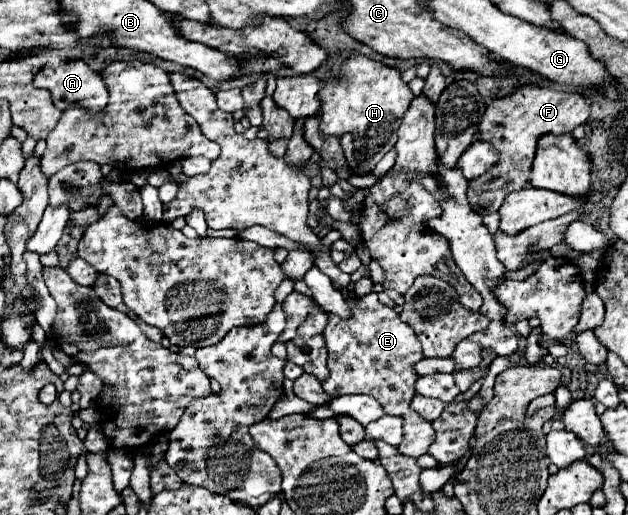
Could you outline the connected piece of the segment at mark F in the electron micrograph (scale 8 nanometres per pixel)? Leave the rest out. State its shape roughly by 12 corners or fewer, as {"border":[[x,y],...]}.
{"border":[[522,86],[488,104],[478,138],[498,162],[468,182],[498,212],[530,180],[538,138],[586,124],[580,94]]}

